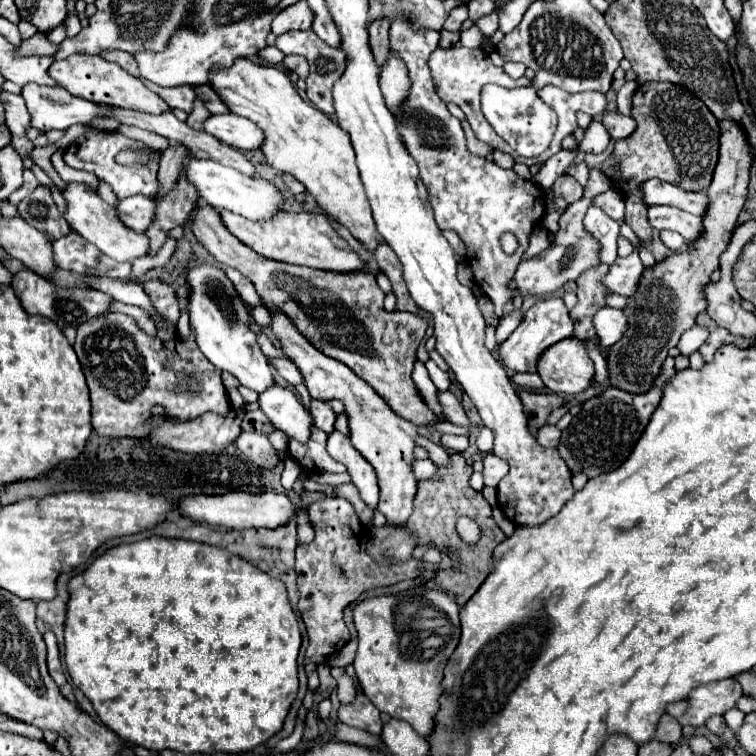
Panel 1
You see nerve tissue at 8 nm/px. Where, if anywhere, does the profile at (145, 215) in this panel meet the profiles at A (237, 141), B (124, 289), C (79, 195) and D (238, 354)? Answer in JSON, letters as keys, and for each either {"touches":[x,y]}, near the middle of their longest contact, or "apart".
{"A":"apart","B":"apart","C":{"touches":[126,225]},"D":"apart"}

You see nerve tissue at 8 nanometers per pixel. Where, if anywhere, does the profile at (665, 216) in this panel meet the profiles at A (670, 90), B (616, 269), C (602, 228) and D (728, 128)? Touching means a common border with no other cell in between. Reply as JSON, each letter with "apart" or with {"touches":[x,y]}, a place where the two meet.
{"A":{"touches":[647,219]},"B":"apart","C":"apart","D":{"touches":[700,230]}}

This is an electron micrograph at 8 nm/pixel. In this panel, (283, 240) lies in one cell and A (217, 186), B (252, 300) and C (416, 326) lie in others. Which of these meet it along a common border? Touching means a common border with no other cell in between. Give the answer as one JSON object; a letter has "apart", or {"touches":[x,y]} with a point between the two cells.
{"A":{"touches":[246,217]},"B":"apart","C":{"touches":[276,259]}}

